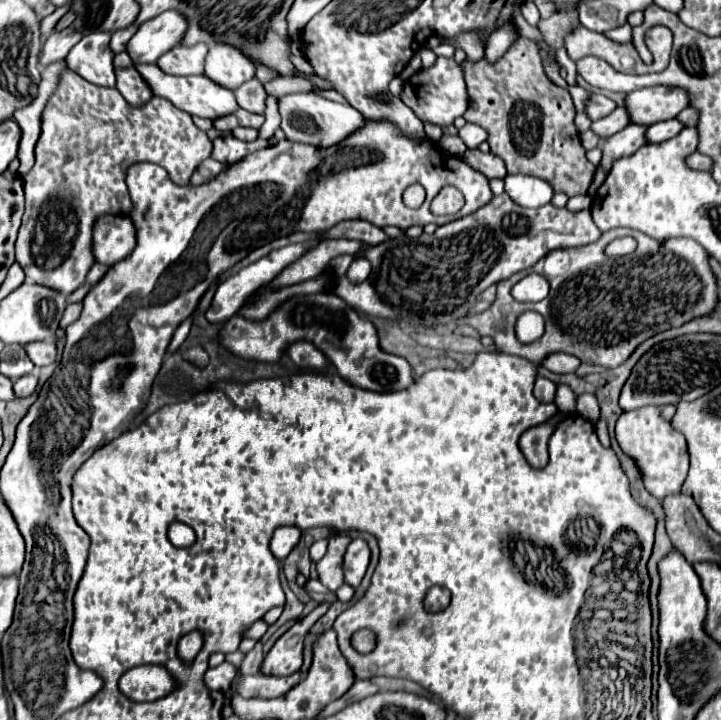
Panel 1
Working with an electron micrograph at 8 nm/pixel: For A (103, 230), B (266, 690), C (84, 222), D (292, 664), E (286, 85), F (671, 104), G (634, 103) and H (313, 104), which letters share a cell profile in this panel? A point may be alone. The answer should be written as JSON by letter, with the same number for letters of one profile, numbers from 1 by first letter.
{"A":1,"B":2,"C":3,"D":4,"E":5,"F":6,"G":6,"H":7}

